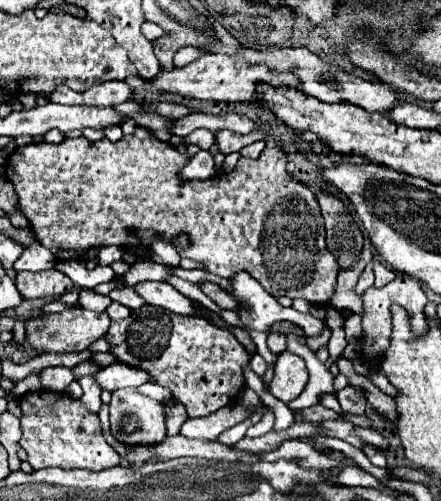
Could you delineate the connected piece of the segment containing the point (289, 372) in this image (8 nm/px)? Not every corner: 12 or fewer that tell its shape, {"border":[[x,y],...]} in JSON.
{"border":[[288,351],[276,361],[268,391],[290,403],[308,383],[306,365]]}

